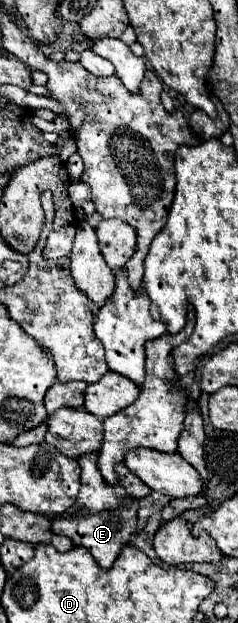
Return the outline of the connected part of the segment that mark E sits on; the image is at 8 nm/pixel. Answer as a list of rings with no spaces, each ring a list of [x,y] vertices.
[[[130,498],[130,506],[120,506],[120,510],[106,510],[100,514],[80,514],[80,518],[56,518],[52,522],[52,530],[56,534],[68,536],[76,546],[84,546],[100,564],[100,568],[110,568],[122,546],[130,542],[136,530],[136,512],[138,500]]]

